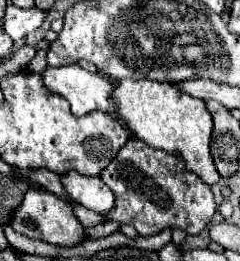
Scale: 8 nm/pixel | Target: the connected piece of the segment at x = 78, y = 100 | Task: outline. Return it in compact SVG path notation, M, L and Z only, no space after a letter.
M65 65L65 67L47 67L47 69L43 71L43 81L45 81L45 87L47 87L49 91L63 95L63 97L71 103L71 111L73 111L75 117L83 117L83 115L93 113L93 111L99 109L101 113L107 113L107 115L111 115L115 121L119 121L119 123L123 125L123 129L133 137L133 133L131 133L131 131L127 129L127 125L123 123L123 119L117 115L117 103L111 101L111 95L113 95L115 85L113 85L109 79L105 79L103 75L99 75L99 73L89 73L89 71L85 71L83 67L79 67L79 65Z

